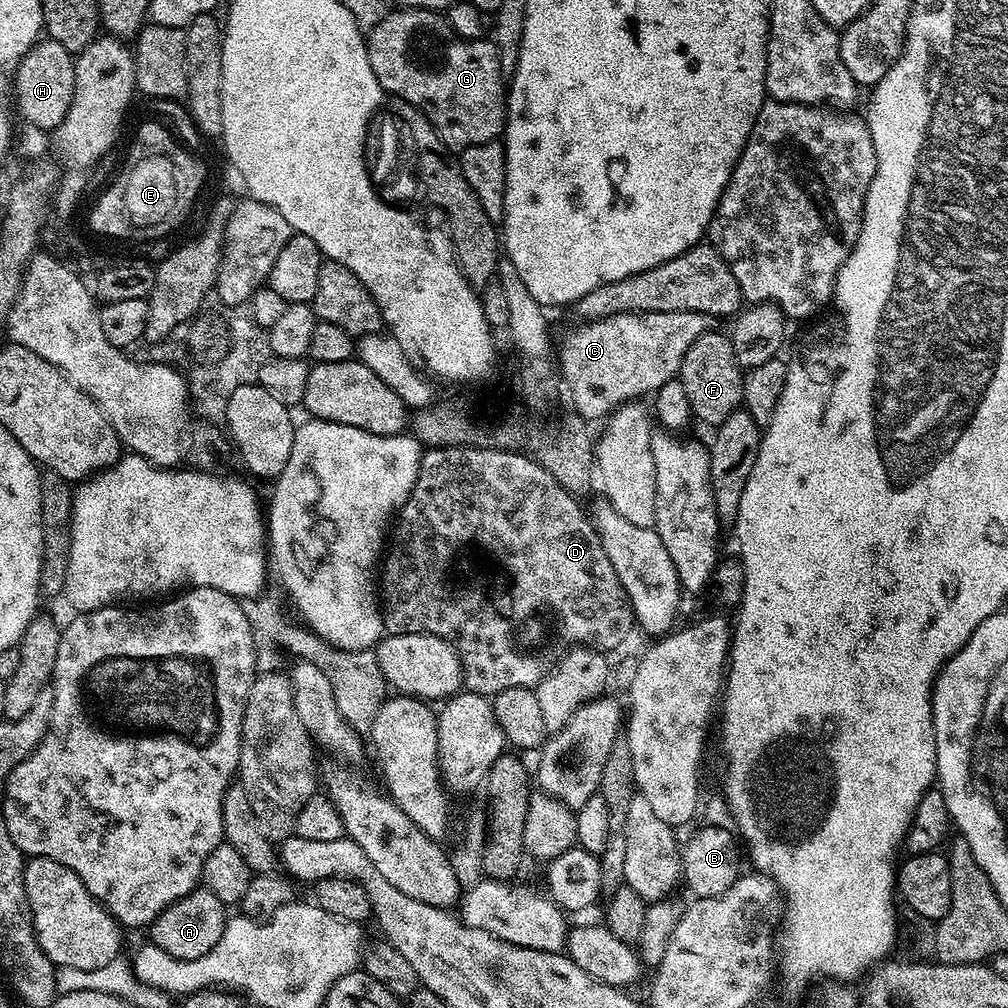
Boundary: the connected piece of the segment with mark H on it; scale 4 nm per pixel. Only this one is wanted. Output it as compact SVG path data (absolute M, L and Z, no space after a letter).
M46 38L39 41L35 48L27 53L20 61L14 77L14 94L18 96L17 111L21 112L21 119L30 125L37 126L45 132L54 132L58 125L65 120L69 112L70 104L73 102L74 92L74 66L75 59L64 46L56 41Z

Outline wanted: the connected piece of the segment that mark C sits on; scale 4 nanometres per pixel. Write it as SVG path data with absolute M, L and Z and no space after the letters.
M650 312L645 314L637 314L634 316L611 316L610 319L597 320L593 322L584 322L576 328L568 337L564 340L564 349L559 349L558 352L558 372L562 377L562 384L572 391L572 404L571 407L587 422L594 422L594 420L603 421L605 418L612 415L617 408L623 406L623 404L630 404L641 399L640 395L651 397L657 393L660 388L675 381L680 374L680 367L682 366L683 359L680 357L680 342L676 342L676 336L674 336L674 324L676 320L682 320L682 318L676 318L676 312Z

